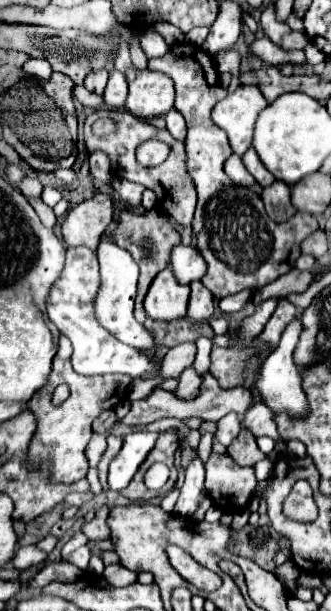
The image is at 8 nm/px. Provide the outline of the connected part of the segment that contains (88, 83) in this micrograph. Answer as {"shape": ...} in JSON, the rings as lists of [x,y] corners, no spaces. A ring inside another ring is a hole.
{"shape":[[[102,69],[102,71],[94,71],[86,77],[84,81],[84,87],[88,91],[94,91],[96,95],[102,95],[104,93],[104,87],[106,87],[106,81],[108,81],[108,71]]]}

